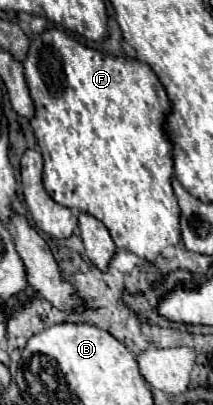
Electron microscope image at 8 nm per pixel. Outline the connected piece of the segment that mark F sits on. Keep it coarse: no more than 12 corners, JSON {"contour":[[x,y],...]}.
{"contour":[[33,35],[47,193],[117,249],[181,241],[153,69]]}

